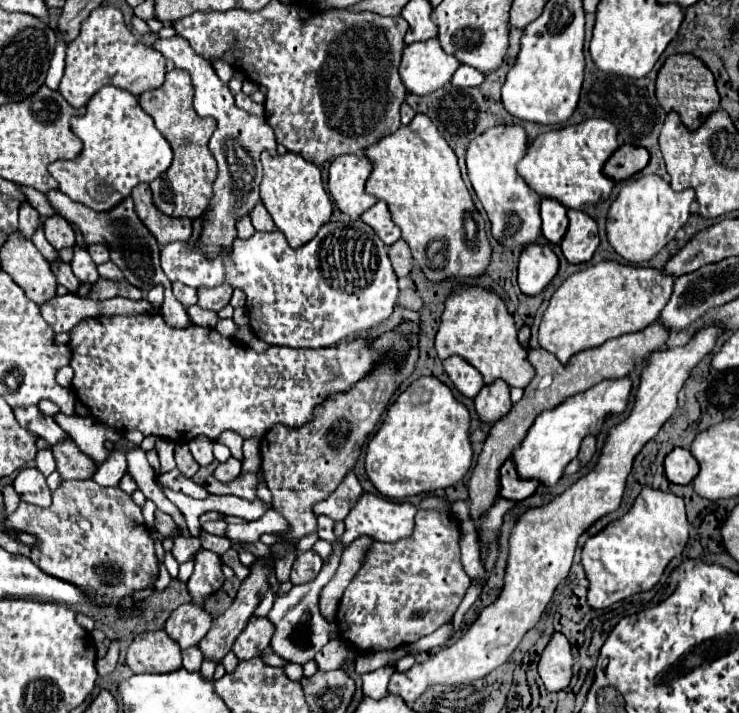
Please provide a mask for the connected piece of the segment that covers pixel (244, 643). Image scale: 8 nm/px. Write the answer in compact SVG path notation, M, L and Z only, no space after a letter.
M252 616L248 626L240 632L240 636L236 638L232 652L238 656L238 660L248 660L256 654L262 654L268 646L270 646L270 638L274 634L274 624L262 616Z

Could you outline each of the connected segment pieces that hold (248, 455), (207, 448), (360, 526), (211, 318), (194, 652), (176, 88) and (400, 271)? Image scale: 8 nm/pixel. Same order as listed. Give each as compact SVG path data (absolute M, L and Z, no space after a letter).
M250 436L244 440L244 460L242 460L242 474L248 474L250 470L260 470L262 458L260 458L260 440L258 436Z
M194 438L192 442L188 442L190 446L190 452L194 456L194 460L200 464L200 466L208 466L212 462L212 440L210 438Z
M364 492L356 500L356 506L352 506L352 510L348 512L348 516L344 520L346 532L342 536L342 542L348 546L352 540L356 540L362 534L374 536L380 542L398 542L398 540L402 540L402 538L412 534L414 514L416 514L416 506L410 504L410 502L394 502L394 500L388 500L384 496L376 496L376 494Z
M190 308L190 320L192 320L192 324L196 324L196 326L202 326L202 328L214 328L216 326L216 322L218 322L218 314L216 312L212 312L212 310L204 310L204 308Z
M190 646L188 650L182 652L182 666L186 670L200 670L202 660L204 660L204 654L202 654L200 646Z
M174 68L166 74L166 80L160 88L148 90L142 96L138 96L138 102L146 114L154 118L154 124L158 130L164 134L164 138L170 142L174 150L174 162L164 172L160 178L156 178L150 188L154 196L154 204L170 216L188 216L188 218L198 218L210 198L214 196L212 184L218 176L216 160L212 158L208 150L208 140L212 132L216 130L216 120L214 118L200 118L194 108L192 108L192 84L190 84L190 74L186 70Z
M402 238L390 246L388 256L392 258L392 266L394 266L394 270L396 270L398 276L408 276L410 274L414 258L410 254L410 246Z

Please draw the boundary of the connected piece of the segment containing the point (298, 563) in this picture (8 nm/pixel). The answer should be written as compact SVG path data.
M308 550L304 552L302 556L298 556L294 560L294 566L292 566L292 574L290 574L290 582L292 584L306 584L310 580L314 580L322 568L322 558L320 554L316 554L314 550Z

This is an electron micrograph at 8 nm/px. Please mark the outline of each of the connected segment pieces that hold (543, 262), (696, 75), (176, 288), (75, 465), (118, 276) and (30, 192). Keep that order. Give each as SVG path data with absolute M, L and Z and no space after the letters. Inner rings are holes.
M526 246L518 264L518 286L526 296L540 294L558 272L558 256L550 246Z
M674 54L674 56L666 58L666 62L660 68L658 78L656 78L656 98L666 112L668 110L678 112L684 126L688 126L690 130L696 130L696 126L700 126L700 122L704 122L704 118L712 110L716 110L718 102L720 102L720 96L716 90L716 80L714 80L712 72L694 54Z
M172 282L172 292L176 296L176 300L180 300L184 306L192 306L196 304L196 290L192 290L190 286L184 286L180 282Z
M60 442L60 446L52 446L52 454L62 480L92 480L96 474L96 462L82 454L74 442Z
M106 262L106 264L100 264L98 266L98 272L102 278L108 278L108 280L122 280L122 272L120 268L114 264L114 262Z
M18 186L20 190L22 190L22 194L26 196L26 200L44 216L44 218L48 218L48 216L52 216L52 214L56 214L50 206L48 206L48 200L46 200L46 194L42 194L42 192L38 192L38 190L34 190L34 188L28 188L28 186Z

